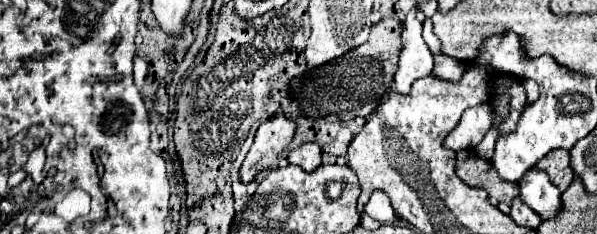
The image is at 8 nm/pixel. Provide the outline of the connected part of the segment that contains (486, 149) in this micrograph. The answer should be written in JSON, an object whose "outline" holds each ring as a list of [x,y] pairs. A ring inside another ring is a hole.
{"outline":[[[494,123],[492,127],[490,127],[490,131],[486,133],[486,137],[480,141],[480,145],[476,147],[476,155],[480,157],[480,159],[490,159],[492,157],[492,153],[494,153],[494,143],[496,143],[496,139],[498,139],[498,135],[500,135],[500,127],[498,127],[498,123]]]}

